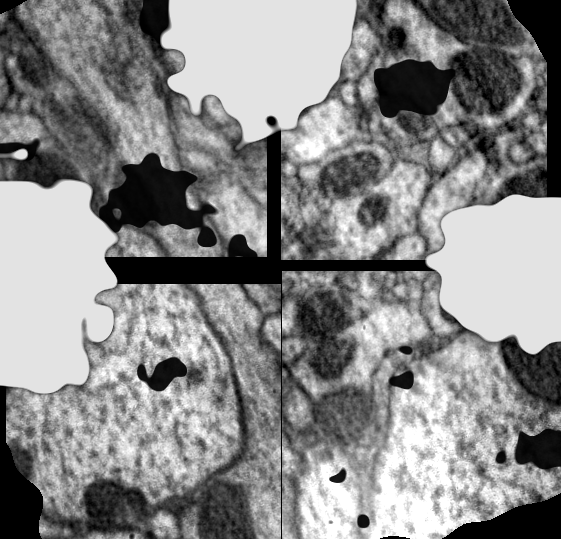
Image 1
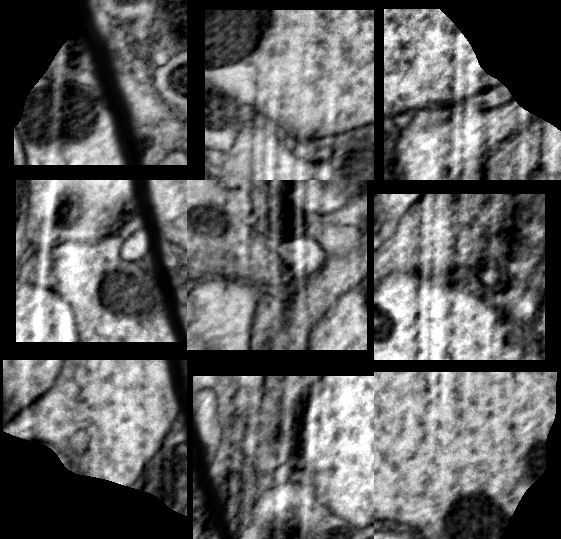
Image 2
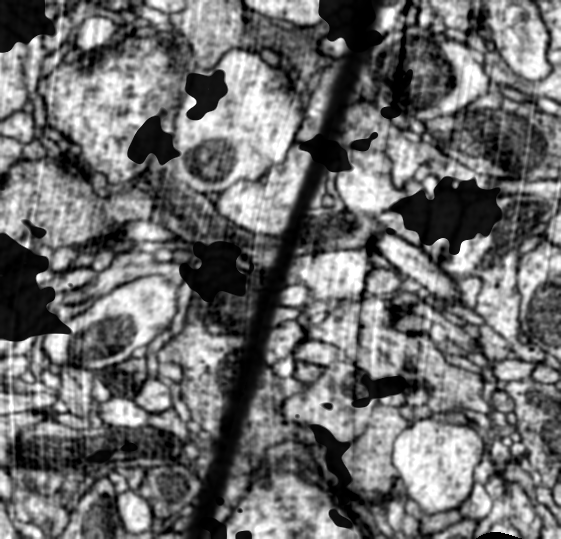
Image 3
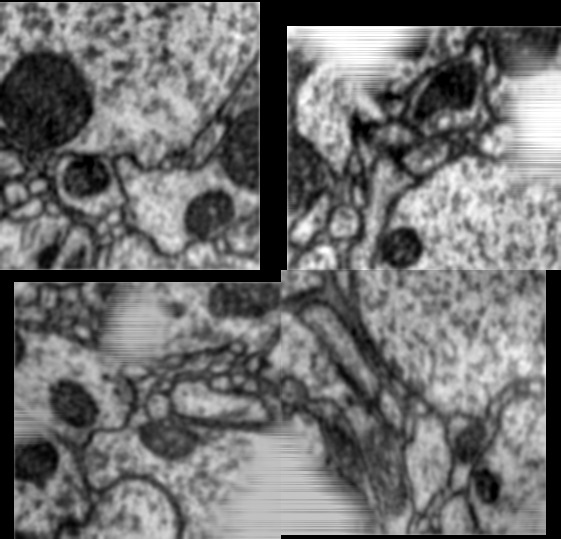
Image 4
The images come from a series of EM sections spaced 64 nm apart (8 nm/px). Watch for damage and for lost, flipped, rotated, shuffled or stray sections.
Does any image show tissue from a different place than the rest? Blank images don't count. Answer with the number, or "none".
3

